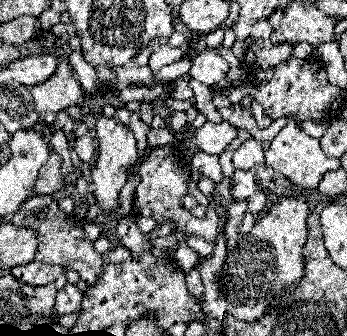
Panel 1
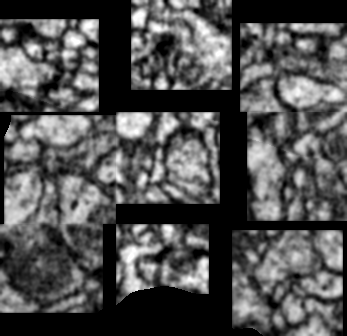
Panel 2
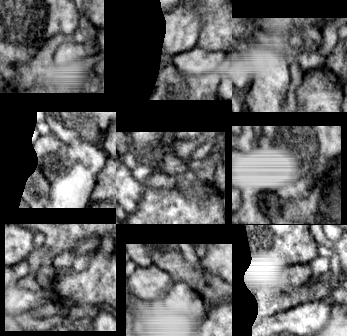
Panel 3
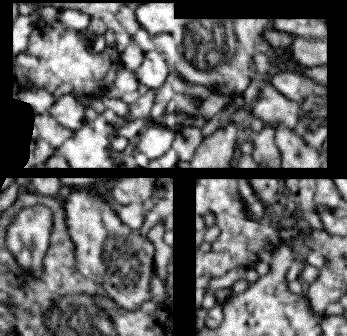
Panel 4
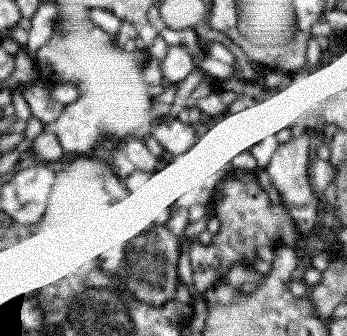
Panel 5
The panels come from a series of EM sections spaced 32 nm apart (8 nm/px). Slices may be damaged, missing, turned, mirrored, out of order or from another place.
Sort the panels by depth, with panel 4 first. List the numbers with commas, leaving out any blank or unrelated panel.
4, 5, 1, 3, 2

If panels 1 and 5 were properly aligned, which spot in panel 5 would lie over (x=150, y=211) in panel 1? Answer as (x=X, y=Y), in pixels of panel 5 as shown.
(x=257, y=239)

